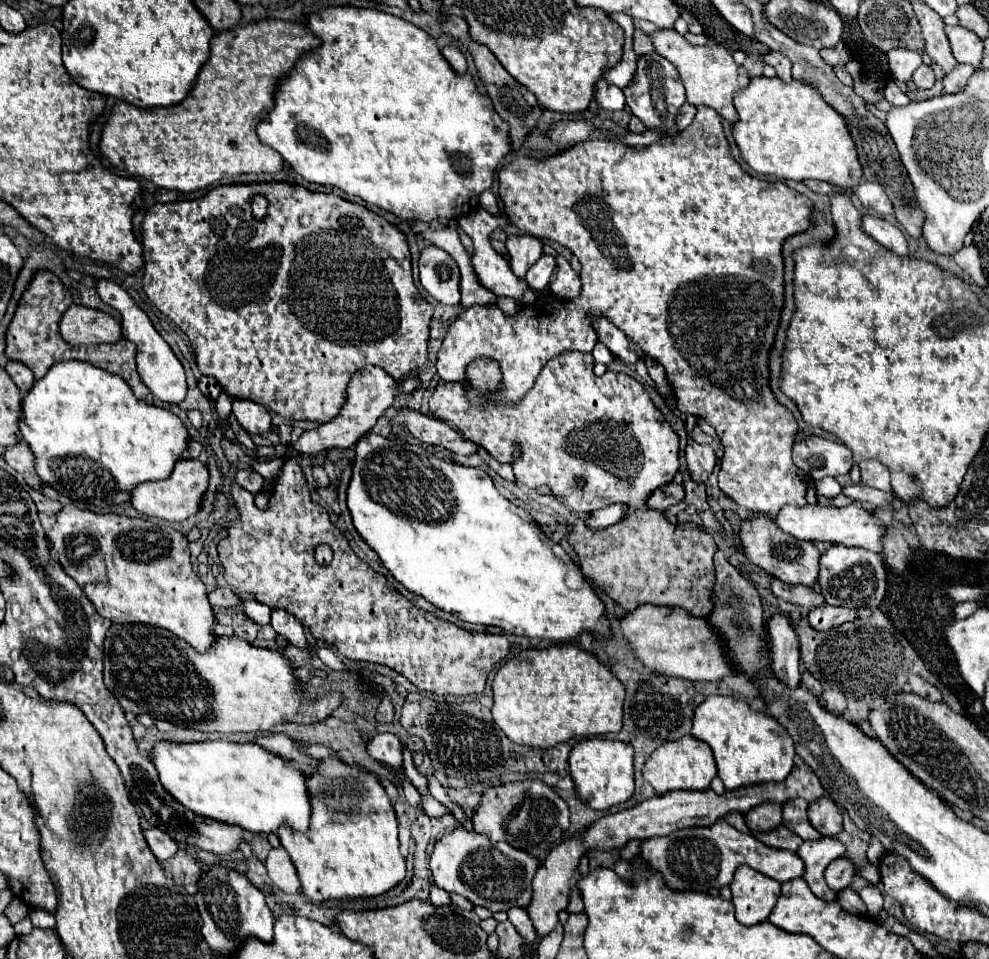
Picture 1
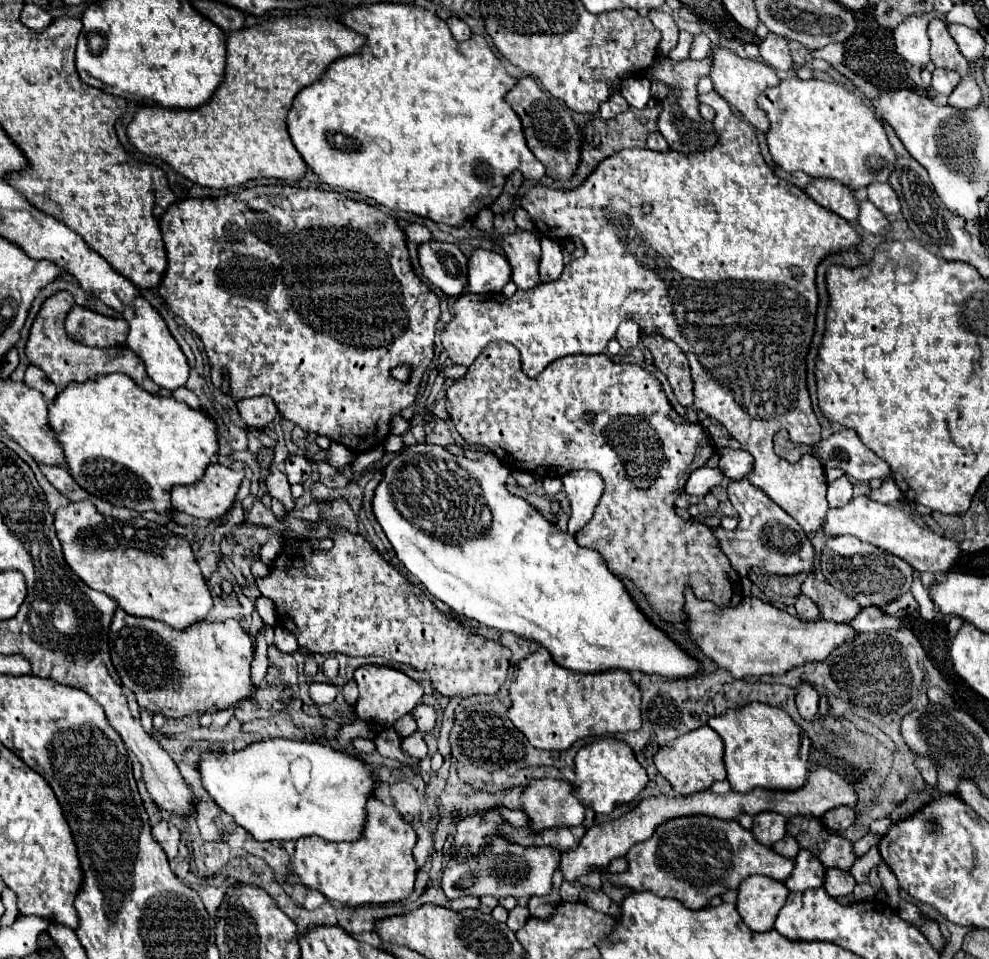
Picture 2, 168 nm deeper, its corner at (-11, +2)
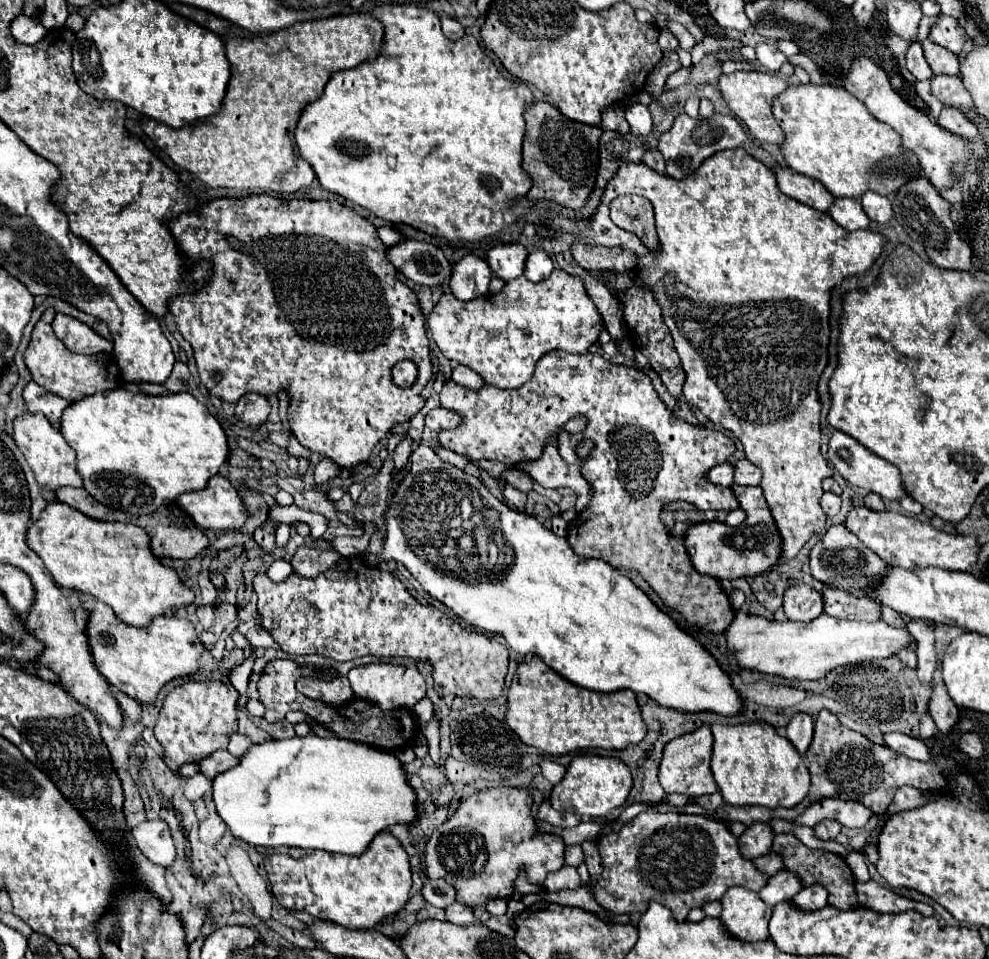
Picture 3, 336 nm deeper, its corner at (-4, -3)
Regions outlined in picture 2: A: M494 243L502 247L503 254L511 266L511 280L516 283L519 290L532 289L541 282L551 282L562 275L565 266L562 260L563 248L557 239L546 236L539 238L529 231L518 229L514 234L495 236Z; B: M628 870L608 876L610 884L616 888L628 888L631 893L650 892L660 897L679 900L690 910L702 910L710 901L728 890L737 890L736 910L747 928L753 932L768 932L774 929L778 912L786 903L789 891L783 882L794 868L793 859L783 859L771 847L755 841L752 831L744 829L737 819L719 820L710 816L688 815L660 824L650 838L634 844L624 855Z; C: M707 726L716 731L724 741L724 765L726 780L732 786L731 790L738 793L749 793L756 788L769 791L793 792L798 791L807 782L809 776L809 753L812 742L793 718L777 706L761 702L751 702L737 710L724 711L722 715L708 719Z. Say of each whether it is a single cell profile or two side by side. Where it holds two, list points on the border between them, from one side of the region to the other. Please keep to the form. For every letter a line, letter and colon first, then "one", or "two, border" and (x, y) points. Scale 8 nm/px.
A: two, border (540, 238), (538, 277), (541, 281)
B: two, border (782, 882), (761, 874), (753, 874), (748, 875), (737, 886), (737, 889)
C: one

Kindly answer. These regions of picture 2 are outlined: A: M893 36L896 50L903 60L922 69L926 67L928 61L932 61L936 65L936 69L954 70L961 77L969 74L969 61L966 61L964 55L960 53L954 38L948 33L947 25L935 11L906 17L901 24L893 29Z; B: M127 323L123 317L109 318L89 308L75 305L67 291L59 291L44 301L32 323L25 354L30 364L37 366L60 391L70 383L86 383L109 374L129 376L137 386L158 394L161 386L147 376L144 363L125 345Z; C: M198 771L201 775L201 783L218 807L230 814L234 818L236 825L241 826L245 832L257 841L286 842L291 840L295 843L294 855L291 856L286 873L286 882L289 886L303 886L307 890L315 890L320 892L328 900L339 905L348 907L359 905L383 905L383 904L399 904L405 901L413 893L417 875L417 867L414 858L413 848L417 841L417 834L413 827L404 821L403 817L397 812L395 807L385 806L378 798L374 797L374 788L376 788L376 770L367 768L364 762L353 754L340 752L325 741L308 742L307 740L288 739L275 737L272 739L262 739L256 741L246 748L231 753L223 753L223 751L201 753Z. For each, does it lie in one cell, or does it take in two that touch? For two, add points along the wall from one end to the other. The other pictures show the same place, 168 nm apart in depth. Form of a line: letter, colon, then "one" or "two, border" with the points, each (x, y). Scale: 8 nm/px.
A: two, border (937, 16), (929, 22), (926, 28), (930, 40), (928, 54), (931, 60)
B: two, border (74, 304), (68, 310), (63, 321), (63, 327), (71, 338), (93, 347), (124, 345)
C: two, border (373, 797), (366, 801), (364, 830), (355, 842), (331, 842), (316, 835), (295, 841)

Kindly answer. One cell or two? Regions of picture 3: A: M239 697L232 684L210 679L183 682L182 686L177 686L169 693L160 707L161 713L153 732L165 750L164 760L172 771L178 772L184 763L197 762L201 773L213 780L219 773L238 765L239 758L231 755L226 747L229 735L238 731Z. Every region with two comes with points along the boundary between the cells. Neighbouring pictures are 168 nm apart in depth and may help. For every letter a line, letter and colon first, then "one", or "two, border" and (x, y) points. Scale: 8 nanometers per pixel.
A: two, border (225, 749), (219, 748), (214, 750), (197, 762)

